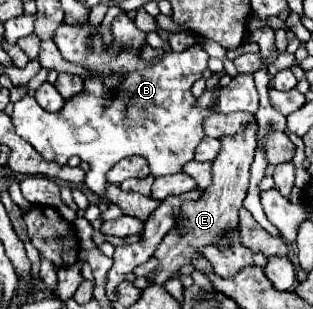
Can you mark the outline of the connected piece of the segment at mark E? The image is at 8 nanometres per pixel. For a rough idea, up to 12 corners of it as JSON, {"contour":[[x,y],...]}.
{"contour":[[257,122],[221,138],[213,182],[153,252],[165,284],[227,230],[247,196]]}

